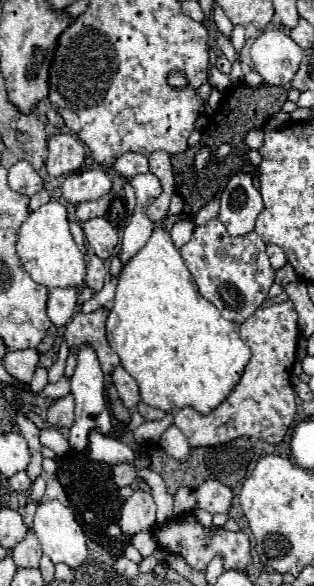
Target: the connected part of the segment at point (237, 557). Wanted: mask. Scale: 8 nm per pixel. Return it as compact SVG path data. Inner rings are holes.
M194 514L176 518L176 520L166 522L166 524L162 524L162 526L156 526L154 534L156 534L156 540L158 540L160 548L184 556L186 562L188 562L194 570L206 570L206 564L208 564L216 554L222 554L222 556L224 556L224 568L226 568L226 570L244 570L244 568L252 562L250 540L248 540L248 534L246 534L246 532L228 532L228 530L204 528L204 526L200 526L200 522L196 520Z

